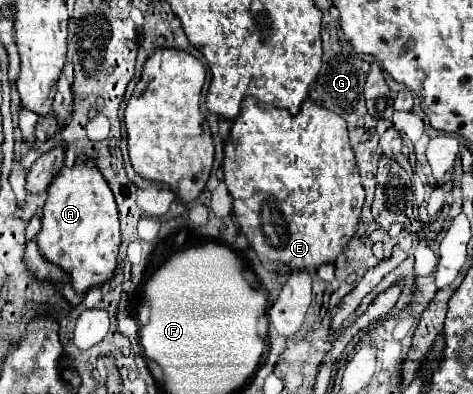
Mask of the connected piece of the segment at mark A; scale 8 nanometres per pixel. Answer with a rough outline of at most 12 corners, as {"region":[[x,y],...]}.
{"region":[[94,158],[62,166],[36,240],[76,292],[112,276],[118,208]]}

